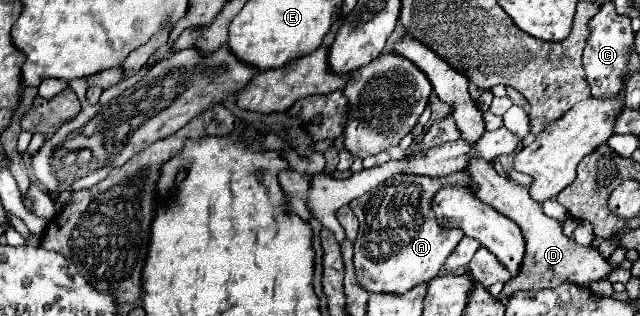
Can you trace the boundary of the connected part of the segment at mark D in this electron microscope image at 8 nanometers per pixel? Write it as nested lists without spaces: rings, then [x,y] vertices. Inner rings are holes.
[[[472,158],[468,160],[466,172],[470,176],[472,188],[476,188],[476,196],[494,206],[498,212],[502,212],[504,216],[508,216],[510,220],[514,220],[524,236],[526,242],[526,254],[524,254],[524,262],[520,266],[518,276],[514,276],[502,290],[502,296],[508,296],[510,292],[518,292],[518,290],[542,290],[542,288],[556,288],[562,282],[574,282],[574,284],[584,284],[584,282],[596,282],[602,280],[608,272],[610,266],[608,262],[600,256],[600,252],[596,248],[586,248],[576,244],[572,238],[566,238],[562,234],[562,226],[548,218],[540,204],[534,202],[528,196],[528,188],[514,182],[512,178],[500,176],[494,170],[494,164],[488,160],[480,160],[480,158]]]

